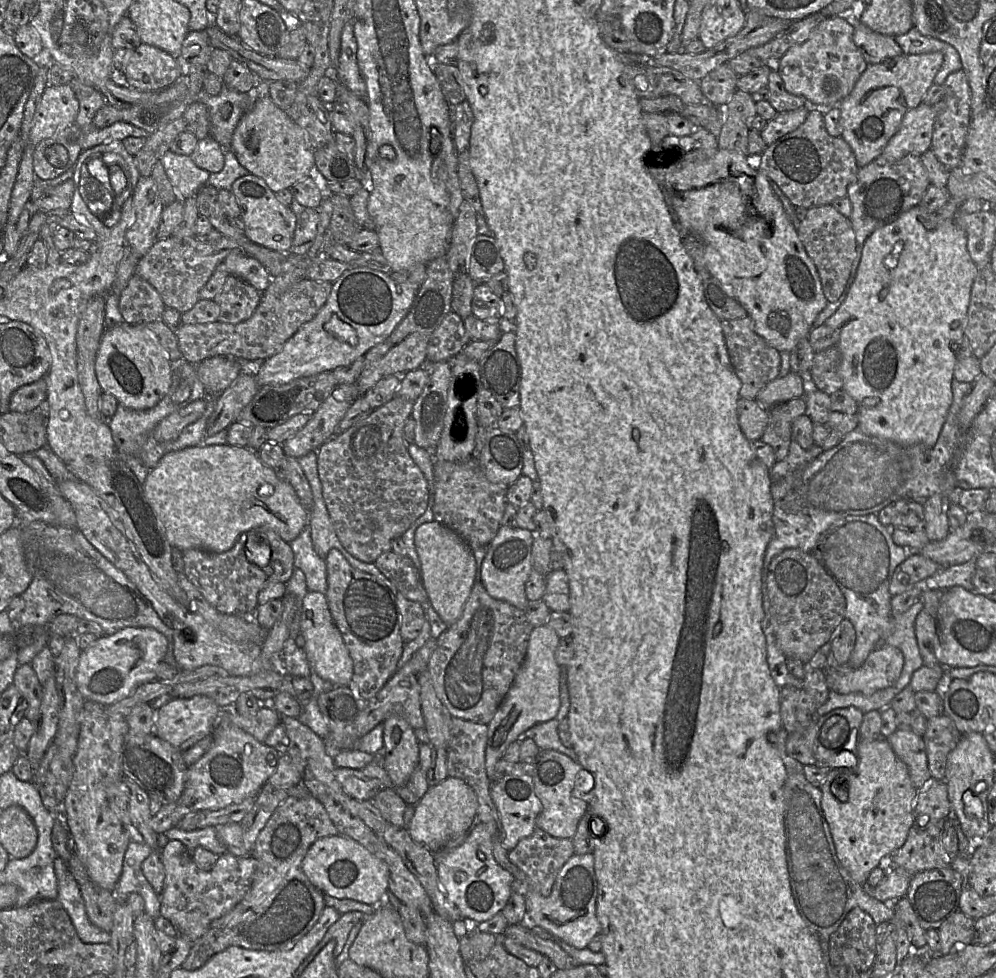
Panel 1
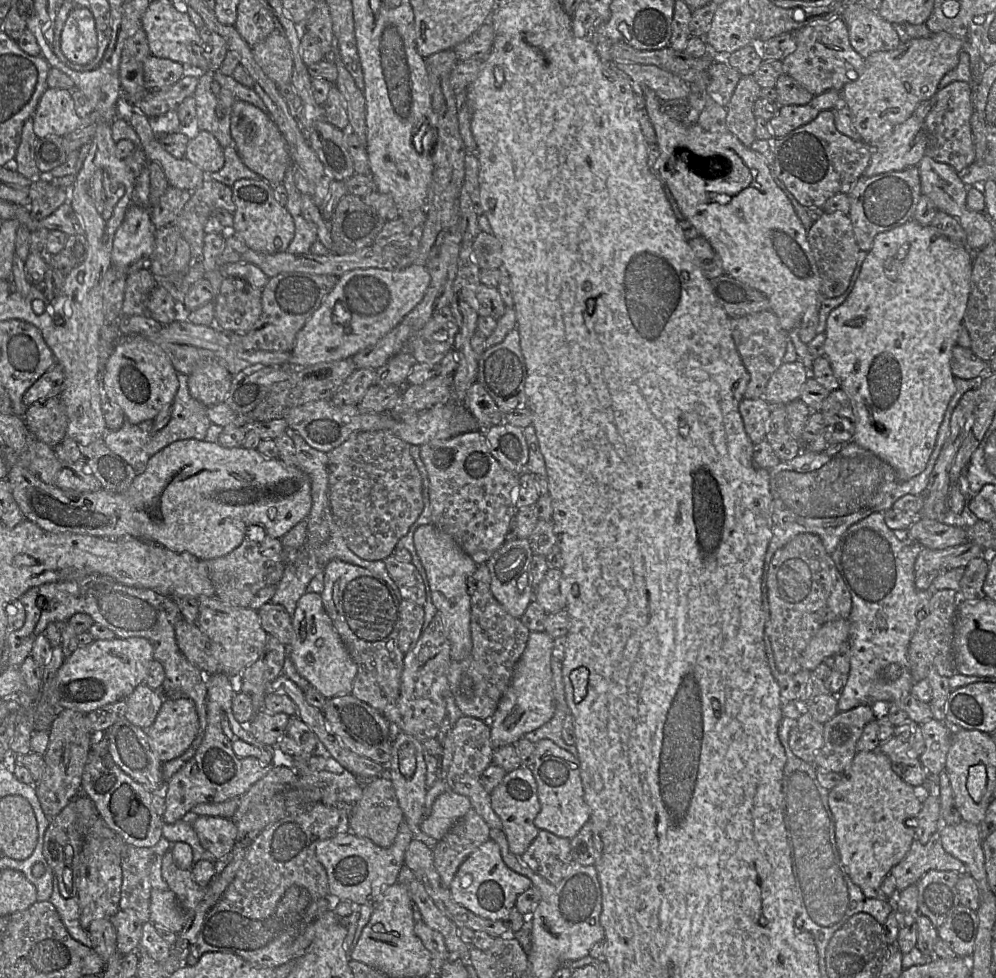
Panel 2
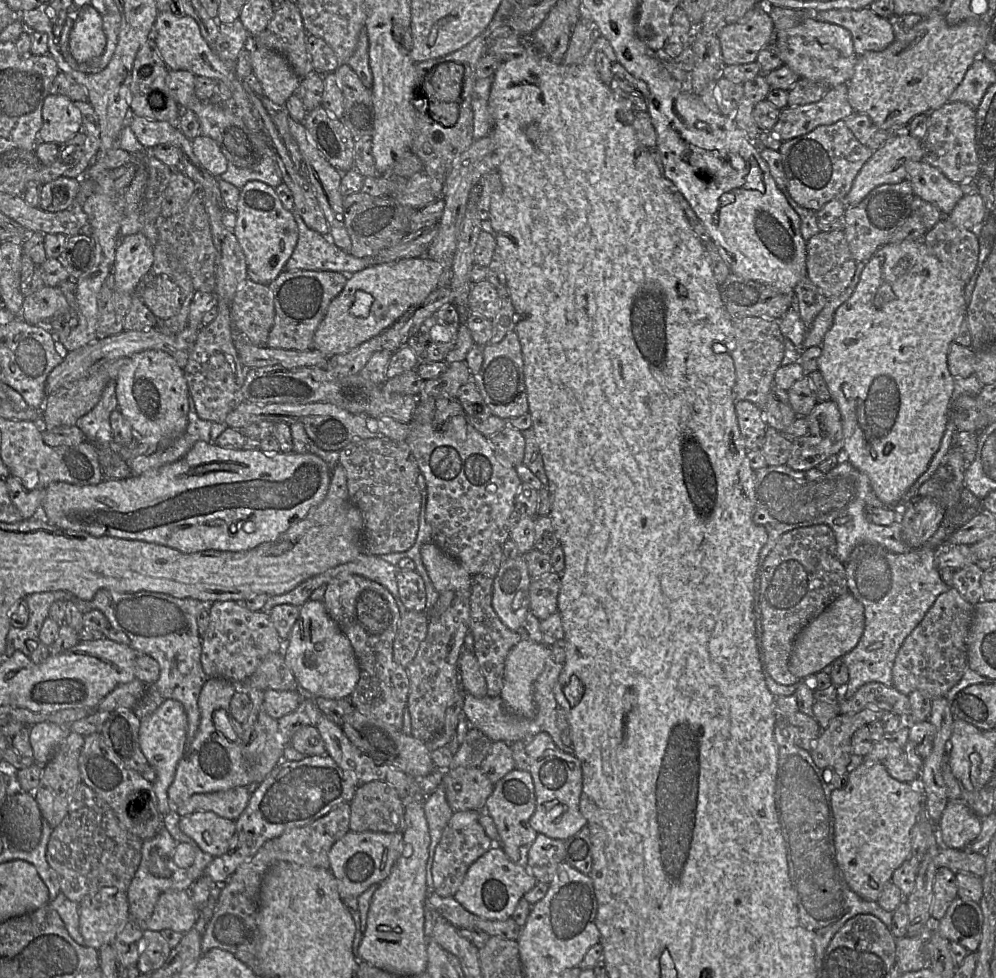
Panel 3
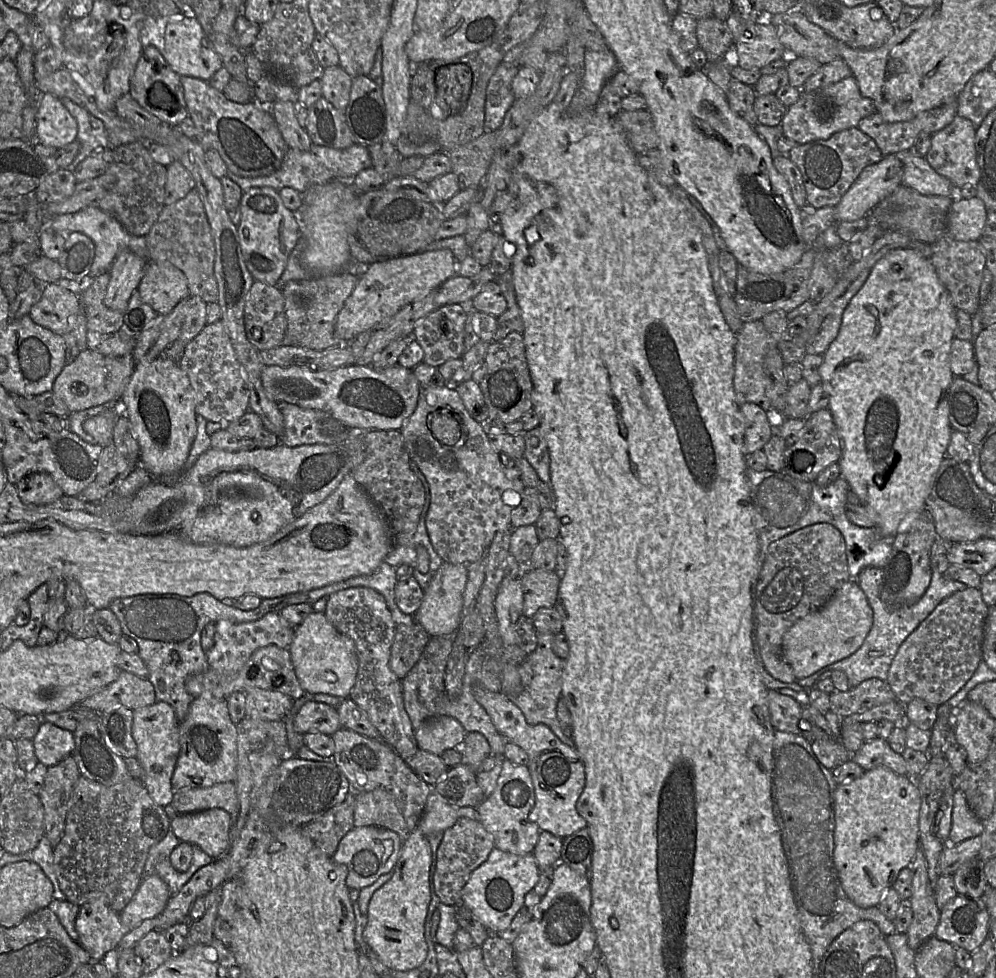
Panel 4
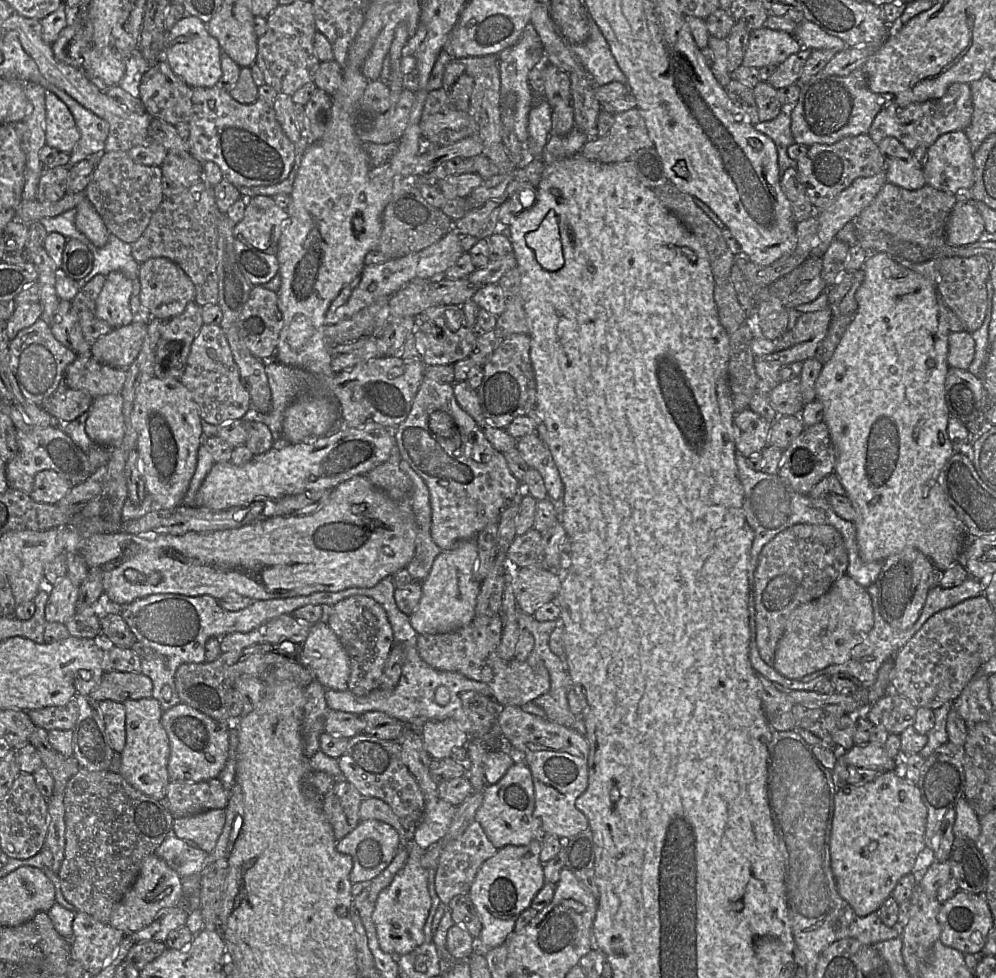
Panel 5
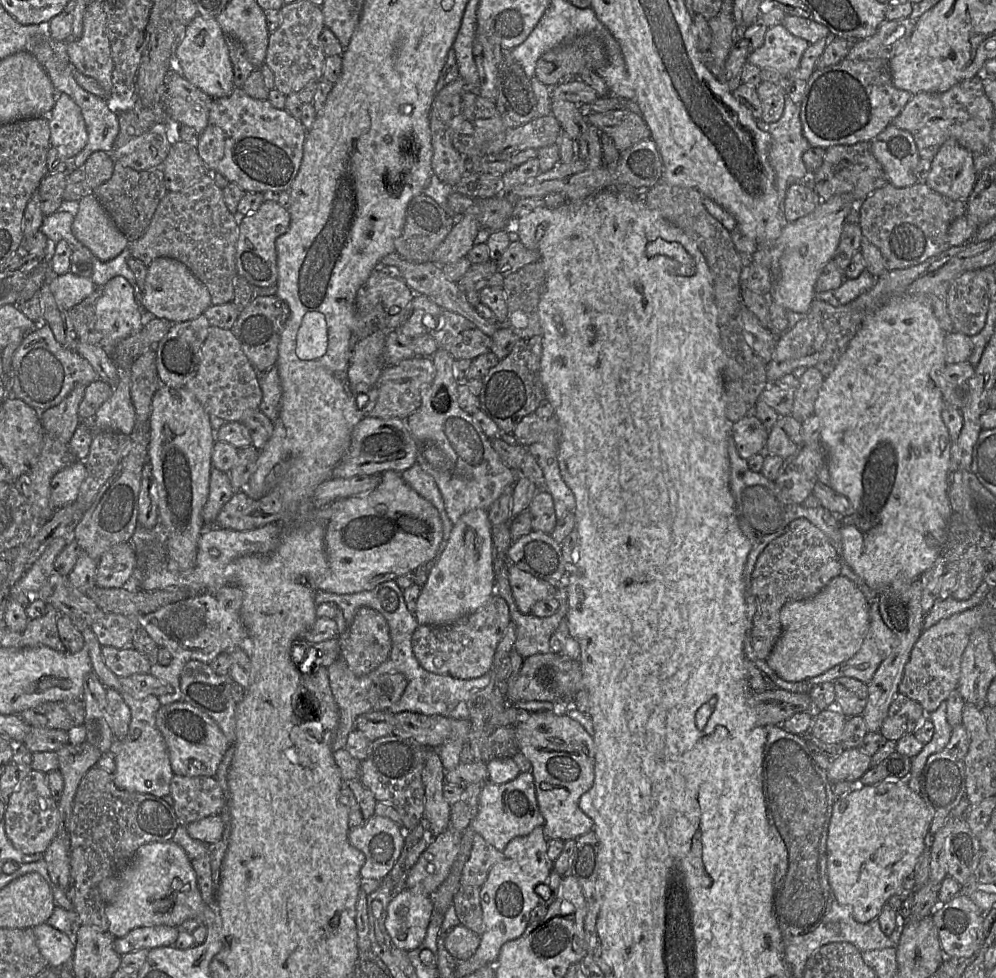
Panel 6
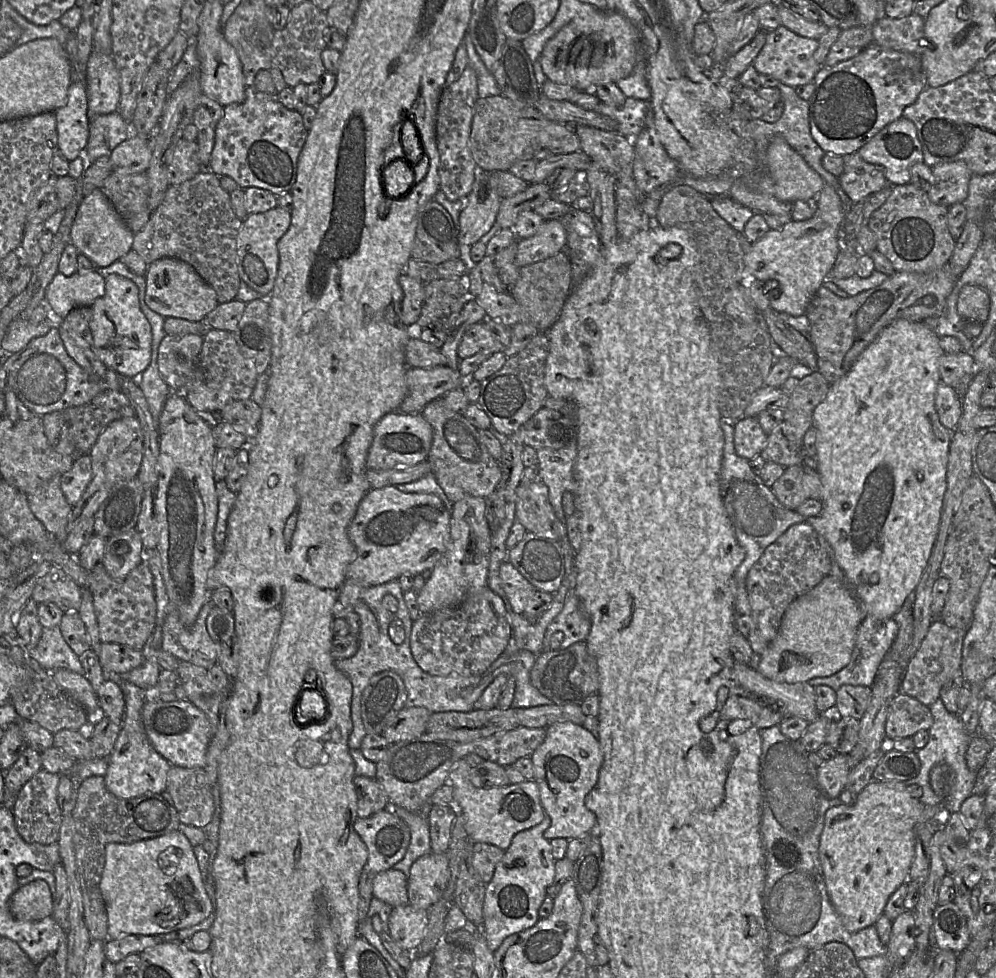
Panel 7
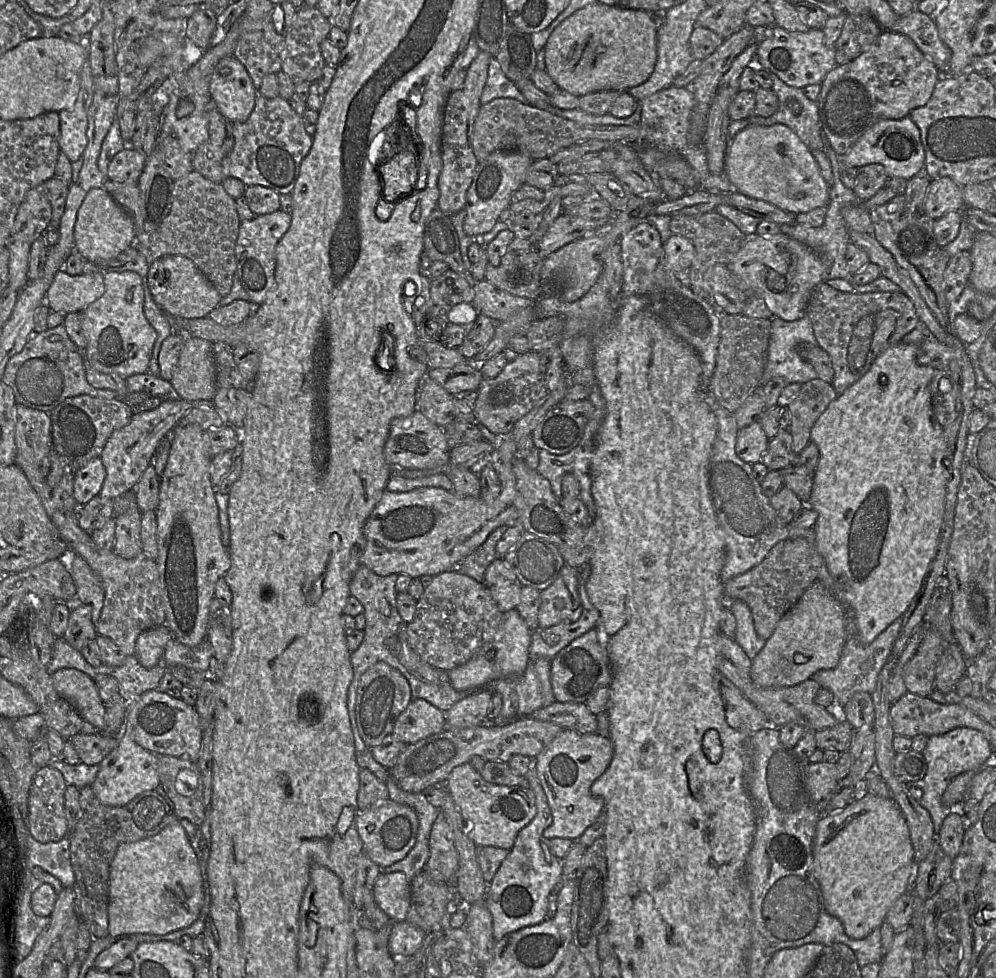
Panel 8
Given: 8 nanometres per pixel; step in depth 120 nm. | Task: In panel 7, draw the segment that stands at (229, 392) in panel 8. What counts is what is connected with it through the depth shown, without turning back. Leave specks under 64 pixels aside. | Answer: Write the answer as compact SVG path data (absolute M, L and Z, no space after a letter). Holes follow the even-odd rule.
M251 398L233 401L220 411L222 420L244 433L248 440L258 433L261 413L261 406Z

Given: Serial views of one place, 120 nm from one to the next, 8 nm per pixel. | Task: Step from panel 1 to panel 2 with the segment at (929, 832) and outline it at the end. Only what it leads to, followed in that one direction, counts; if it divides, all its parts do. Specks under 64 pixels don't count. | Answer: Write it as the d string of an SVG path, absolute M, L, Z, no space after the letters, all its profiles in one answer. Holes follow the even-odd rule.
M938 831L926 844L914 839L905 857L891 868L890 875L895 880L897 891L902 891L916 884L930 870L967 874L964 863L944 850Z

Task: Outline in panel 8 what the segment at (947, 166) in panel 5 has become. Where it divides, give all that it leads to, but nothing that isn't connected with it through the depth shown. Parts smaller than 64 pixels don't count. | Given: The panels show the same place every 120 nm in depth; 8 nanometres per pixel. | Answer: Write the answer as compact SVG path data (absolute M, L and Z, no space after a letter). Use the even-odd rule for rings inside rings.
M949 177L933 179L922 206L922 213L936 220L950 211L961 212L964 209L962 186Z

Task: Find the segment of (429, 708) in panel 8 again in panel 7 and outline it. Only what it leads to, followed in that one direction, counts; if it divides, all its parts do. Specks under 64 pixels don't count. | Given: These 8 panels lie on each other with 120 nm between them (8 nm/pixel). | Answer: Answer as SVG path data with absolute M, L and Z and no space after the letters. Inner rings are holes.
M404 707L391 719L382 736L390 743L409 741L425 733L431 713L424 707Z

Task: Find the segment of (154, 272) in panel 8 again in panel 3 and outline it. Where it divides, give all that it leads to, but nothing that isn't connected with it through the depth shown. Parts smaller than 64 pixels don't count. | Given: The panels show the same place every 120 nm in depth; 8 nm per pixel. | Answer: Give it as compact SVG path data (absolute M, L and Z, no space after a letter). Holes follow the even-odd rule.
M150 275L138 295L160 321L175 316L181 308L180 288L166 275Z

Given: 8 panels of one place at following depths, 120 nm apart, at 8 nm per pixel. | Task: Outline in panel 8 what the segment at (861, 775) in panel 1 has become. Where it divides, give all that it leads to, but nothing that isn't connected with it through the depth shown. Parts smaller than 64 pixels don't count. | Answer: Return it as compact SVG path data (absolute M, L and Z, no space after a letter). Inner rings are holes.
M859 792L857 799L835 813L822 814L816 826L813 871L820 883L827 912L843 923L850 938L860 940L880 929L894 902L913 889L914 849L906 819L894 799L867 792Z

